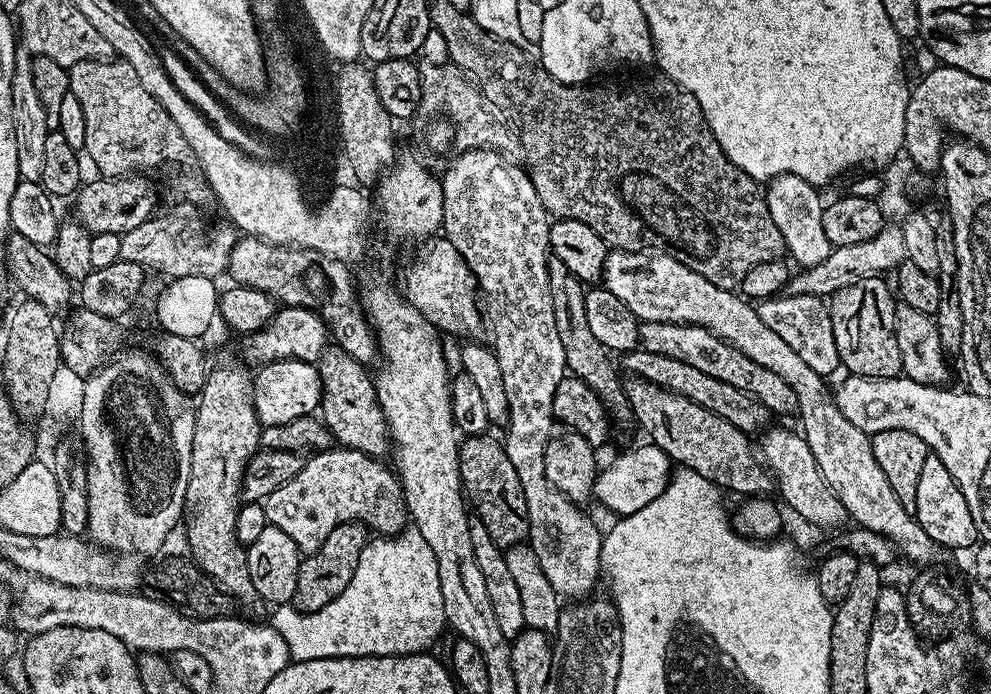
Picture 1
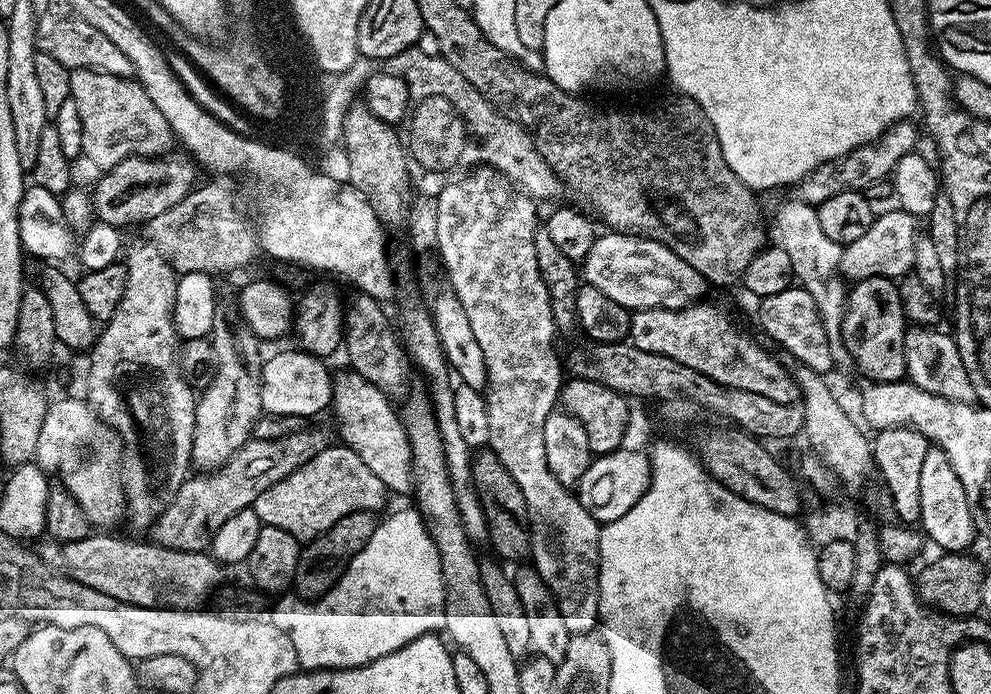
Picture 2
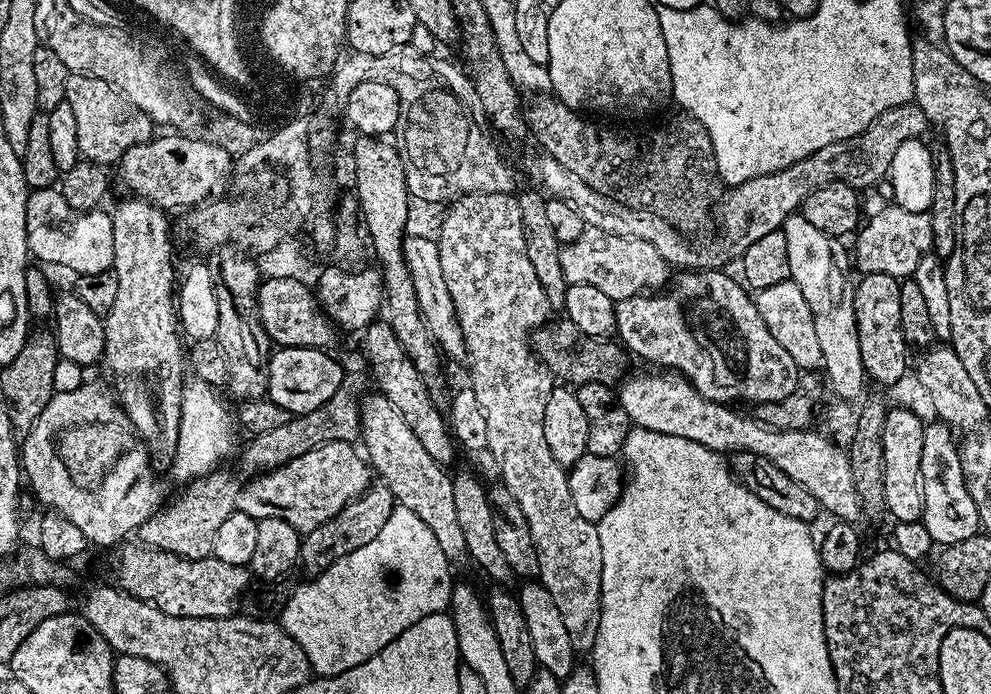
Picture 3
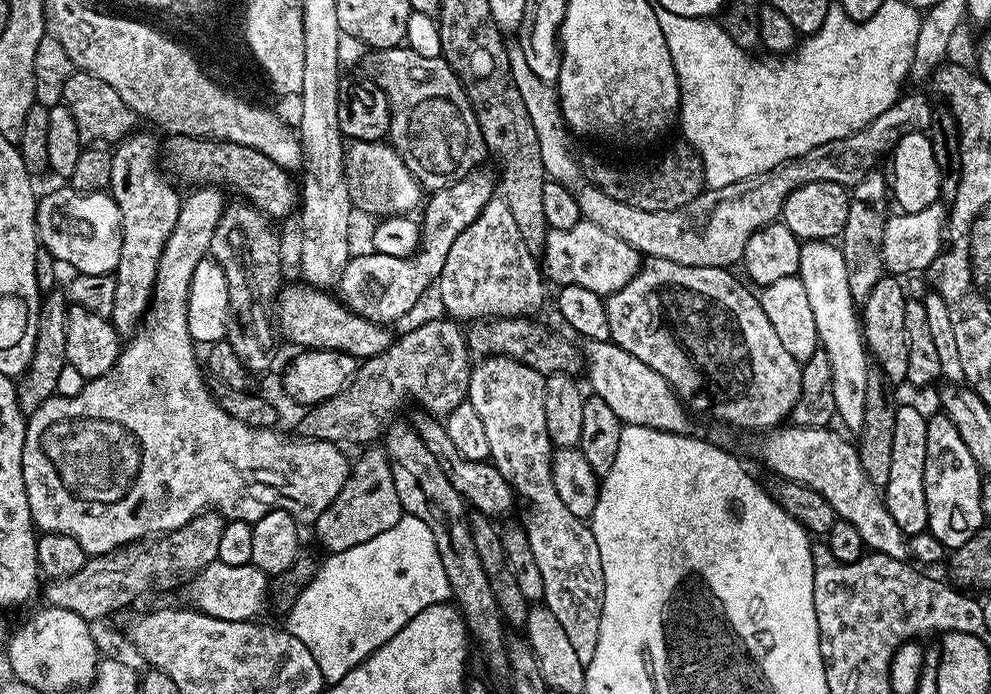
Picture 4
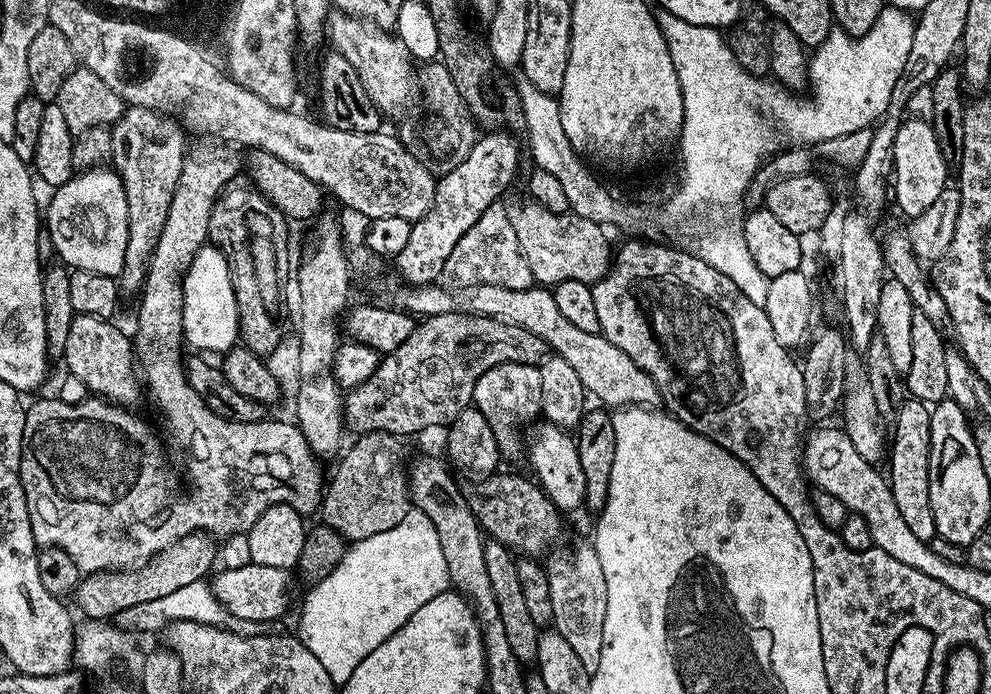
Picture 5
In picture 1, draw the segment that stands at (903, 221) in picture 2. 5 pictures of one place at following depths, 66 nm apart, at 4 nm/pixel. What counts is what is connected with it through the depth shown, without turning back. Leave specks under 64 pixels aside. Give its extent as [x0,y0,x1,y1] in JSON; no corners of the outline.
[786,226,905,298]

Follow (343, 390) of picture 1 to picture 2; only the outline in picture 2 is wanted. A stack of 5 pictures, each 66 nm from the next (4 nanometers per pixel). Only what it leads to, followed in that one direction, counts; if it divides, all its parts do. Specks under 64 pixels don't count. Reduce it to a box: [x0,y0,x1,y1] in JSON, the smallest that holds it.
[330,372,413,493]

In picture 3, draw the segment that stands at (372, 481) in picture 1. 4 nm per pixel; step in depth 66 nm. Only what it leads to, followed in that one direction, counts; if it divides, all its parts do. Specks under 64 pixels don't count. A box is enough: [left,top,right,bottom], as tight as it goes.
[238,442,370,534]

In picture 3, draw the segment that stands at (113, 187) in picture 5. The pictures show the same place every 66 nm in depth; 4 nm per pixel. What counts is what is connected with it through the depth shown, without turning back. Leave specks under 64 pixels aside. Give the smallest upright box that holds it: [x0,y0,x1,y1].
[26,187,112,276]

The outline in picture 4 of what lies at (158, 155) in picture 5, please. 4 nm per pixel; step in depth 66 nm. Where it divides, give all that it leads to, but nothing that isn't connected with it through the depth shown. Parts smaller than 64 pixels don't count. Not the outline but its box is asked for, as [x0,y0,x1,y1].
[110,131,182,334]

